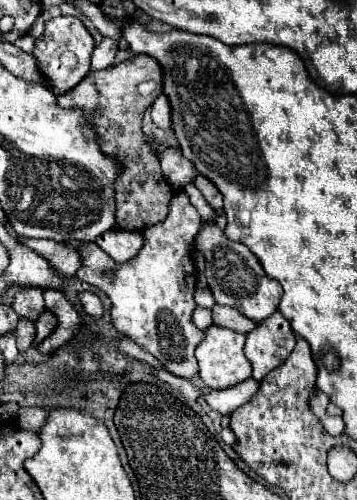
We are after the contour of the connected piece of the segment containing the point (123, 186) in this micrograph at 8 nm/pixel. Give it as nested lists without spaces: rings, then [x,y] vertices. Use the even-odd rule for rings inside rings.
[[[147,54],[133,56],[113,68],[105,68],[99,72],[89,72],[77,88],[59,96],[61,106],[85,106],[85,114],[89,122],[97,128],[101,150],[109,152],[109,156],[117,156],[125,164],[125,172],[117,178],[117,228],[121,230],[145,230],[155,226],[167,218],[167,206],[173,196],[173,188],[163,178],[159,160],[149,150],[145,134],[141,132],[141,120],[145,110],[153,104],[153,100],[163,94],[163,68],[161,64]]]

